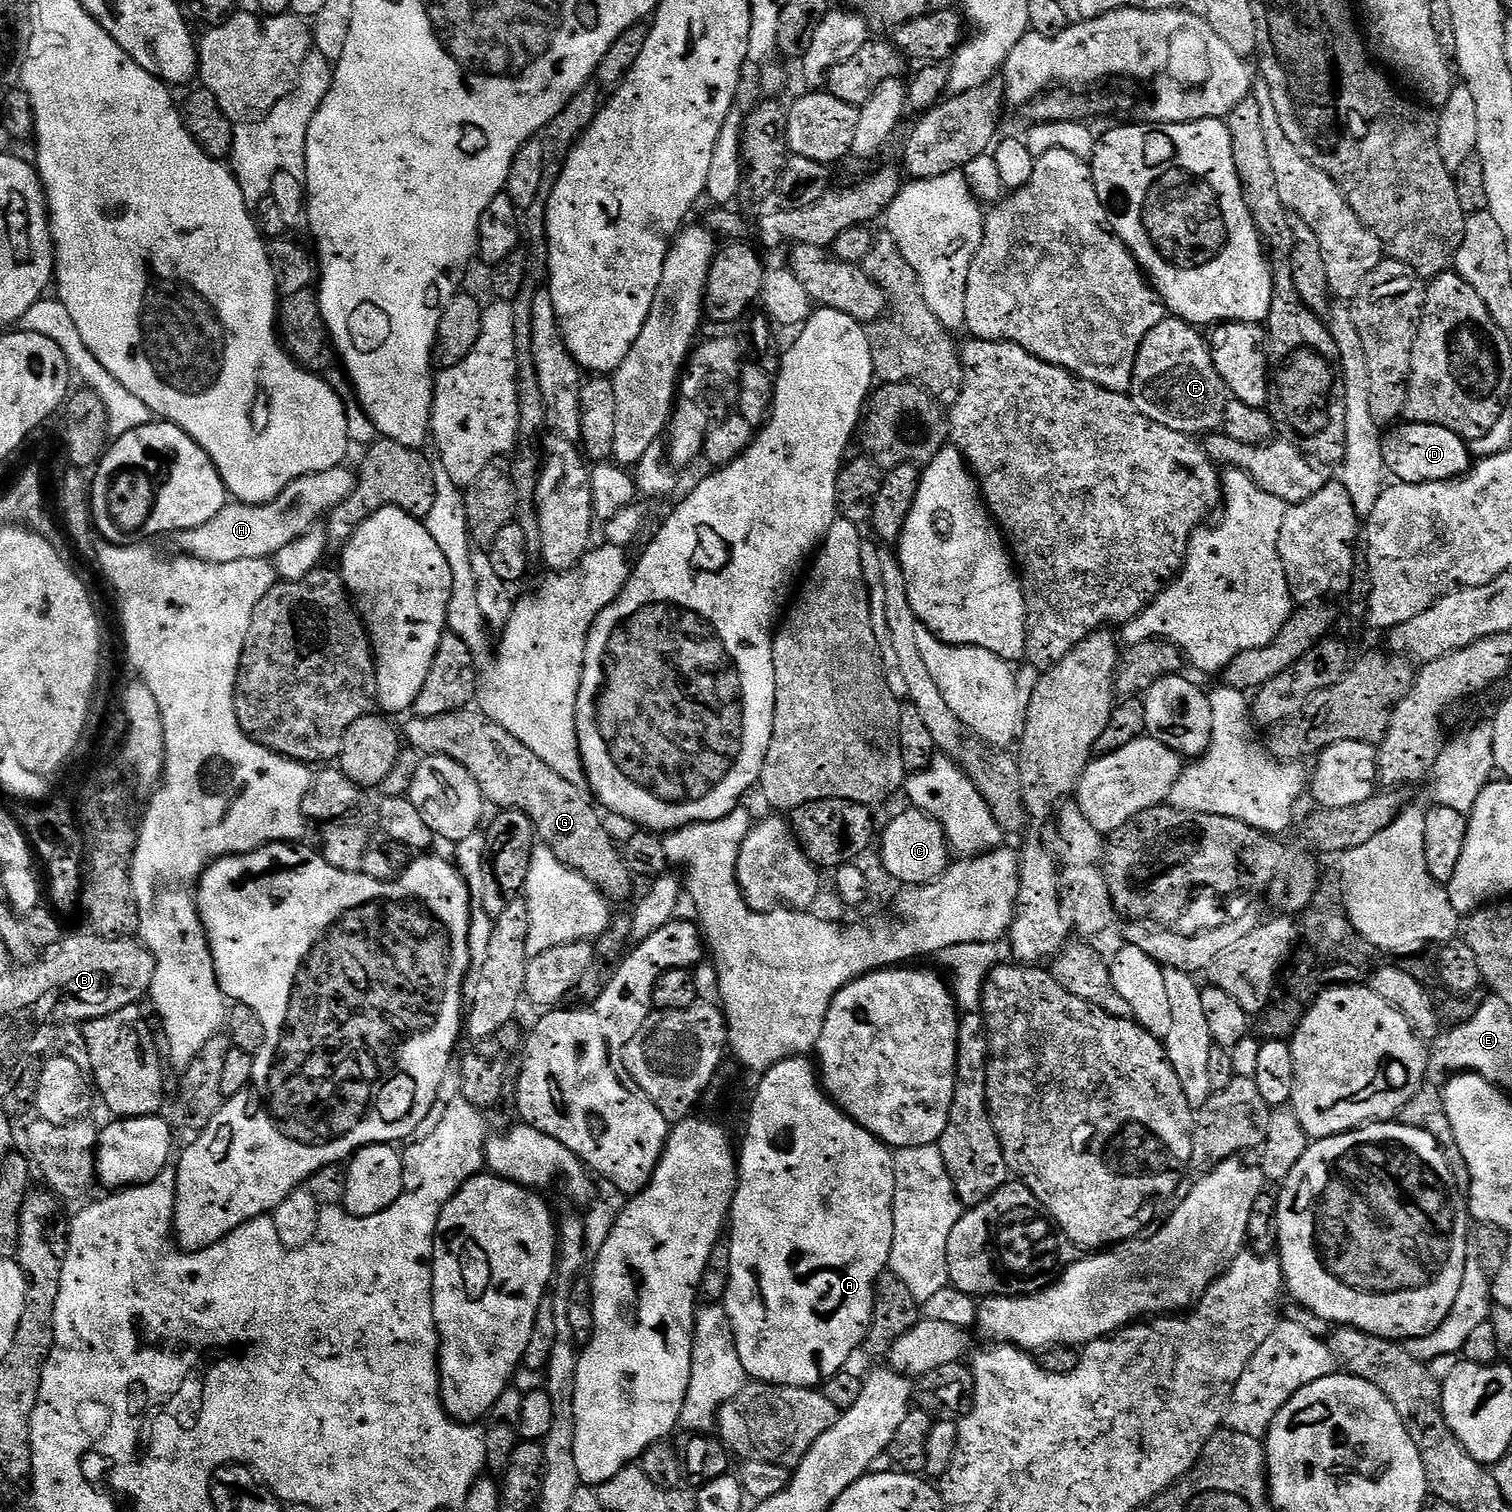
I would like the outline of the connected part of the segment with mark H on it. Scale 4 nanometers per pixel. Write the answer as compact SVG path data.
M348 466L297 475L284 489L273 495L269 504L225 504L210 522L191 528L175 537L176 544L185 556L206 560L211 564L242 562L243 560L268 560L275 558L282 546L290 546L310 529L317 527L329 512L338 507L352 493L356 485L356 472Z

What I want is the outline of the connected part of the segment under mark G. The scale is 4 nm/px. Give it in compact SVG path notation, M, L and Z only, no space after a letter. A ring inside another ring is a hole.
M461 710L434 718L413 715L408 719L412 720L406 721L404 728L402 724L407 747L417 748L421 757L445 756L462 765L470 778L478 782L489 805L497 804L497 809L526 814L536 830L539 843L550 849L554 858L561 860L570 870L585 876L609 901L624 900L631 894L634 875L628 869L621 849L618 846L616 849L600 817L601 809L581 785L566 782L562 774L554 774L534 750L522 746L514 734L498 726L498 722L482 711Z

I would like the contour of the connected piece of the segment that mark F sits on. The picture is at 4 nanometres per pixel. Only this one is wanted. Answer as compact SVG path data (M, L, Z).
M1165 318L1146 334L1142 346L1136 354L1132 367L1132 386L1130 399L1140 413L1170 430L1178 430L1189 434L1211 434L1223 425L1224 411L1230 399L1226 382L1218 374L1214 366L1212 349L1209 341L1200 337L1201 329L1179 318Z

